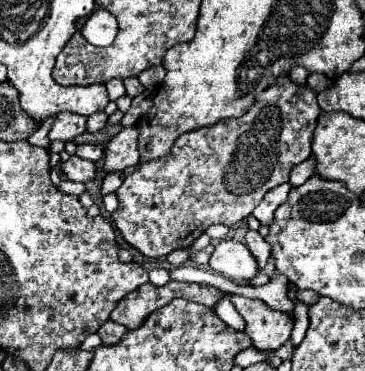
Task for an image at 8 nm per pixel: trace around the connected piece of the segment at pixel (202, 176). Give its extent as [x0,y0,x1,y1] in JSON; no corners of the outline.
[113,77,321,257]

